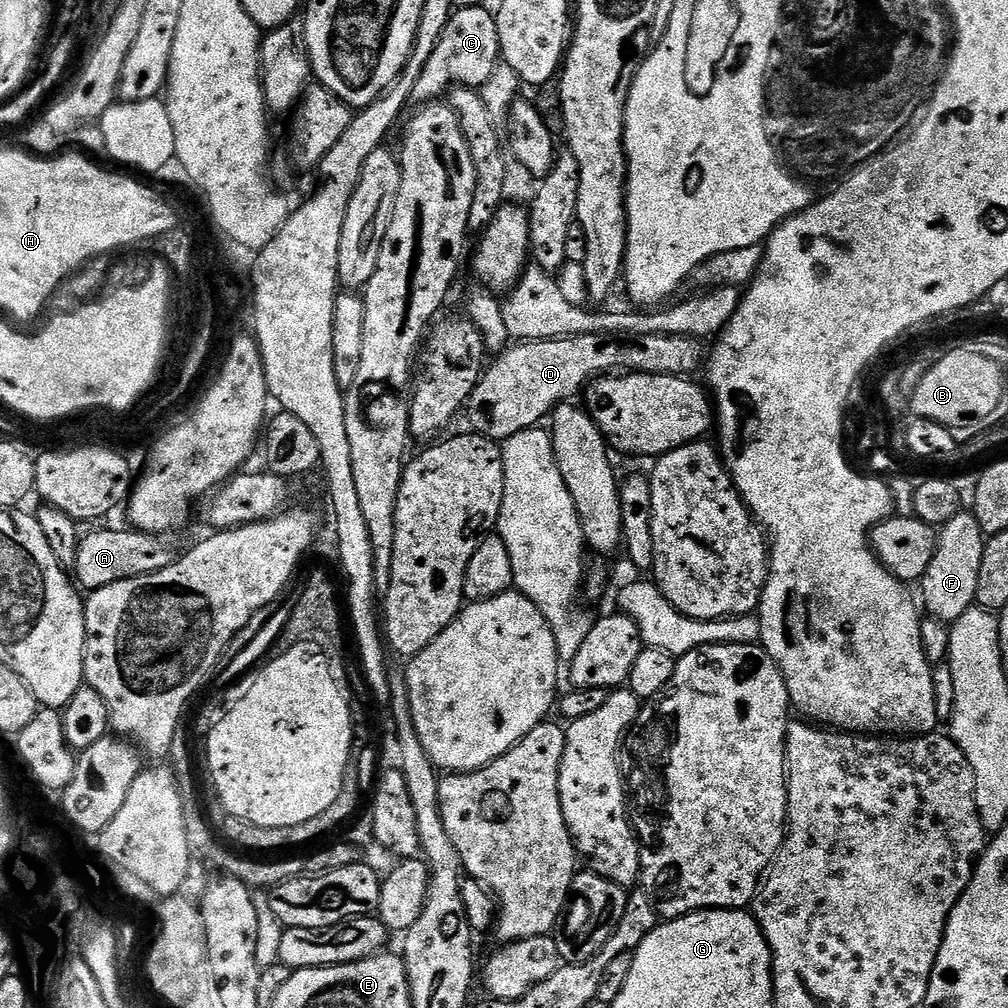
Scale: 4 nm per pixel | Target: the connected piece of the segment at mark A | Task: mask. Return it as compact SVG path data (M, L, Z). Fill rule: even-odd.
M104 528L101 532L90 533L89 536L88 533L81 535L74 569L75 583L81 589L95 590L102 586L110 586L114 582L122 582L126 578L138 578L142 574L162 570L176 561L178 549L175 535L127 531L119 532L116 528Z

